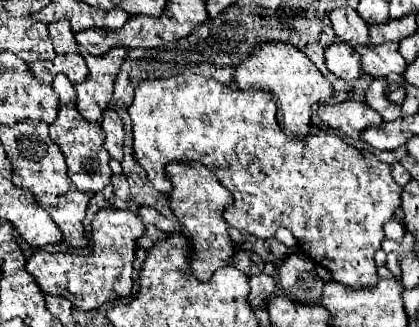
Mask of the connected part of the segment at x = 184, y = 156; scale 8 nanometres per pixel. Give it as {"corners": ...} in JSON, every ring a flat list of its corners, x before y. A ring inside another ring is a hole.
{"corners":[[180,74,180,76,170,76,170,78,158,78,158,80,144,80,136,86,134,90,134,100,130,104,130,118,132,118,132,132,134,132,134,156,138,164,146,170,148,180,154,184,154,188,162,194,166,194,166,172,164,166,170,162,202,162,206,168,210,168,218,180,232,192,232,206,224,210,224,220,238,230,246,230,250,234,256,234,258,238,270,238,278,228,288,228,294,238,298,240,304,256,314,260,316,264,322,264,336,282,350,286,350,288,372,288,378,282,376,274,376,262,374,262,374,252,380,248,380,242,384,240,384,230,382,226,394,218,394,210,400,206,400,186,392,180,390,176,390,164,376,160,374,156,368,154,362,156,354,146,346,144,340,136,330,134,330,132,314,132,304,138,288,138,280,126,276,124,276,106,272,100,272,94,260,92,260,90,238,90,228,84,220,84,212,78,198,76,198,74]]}

